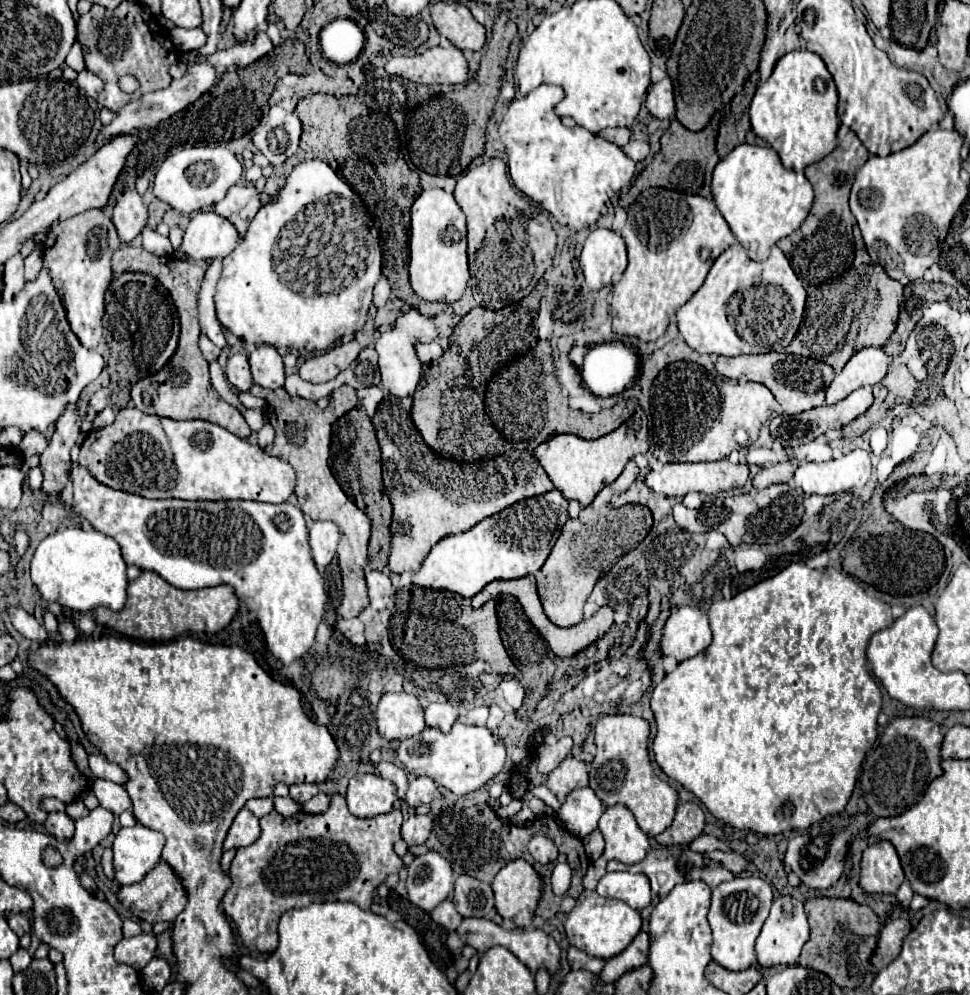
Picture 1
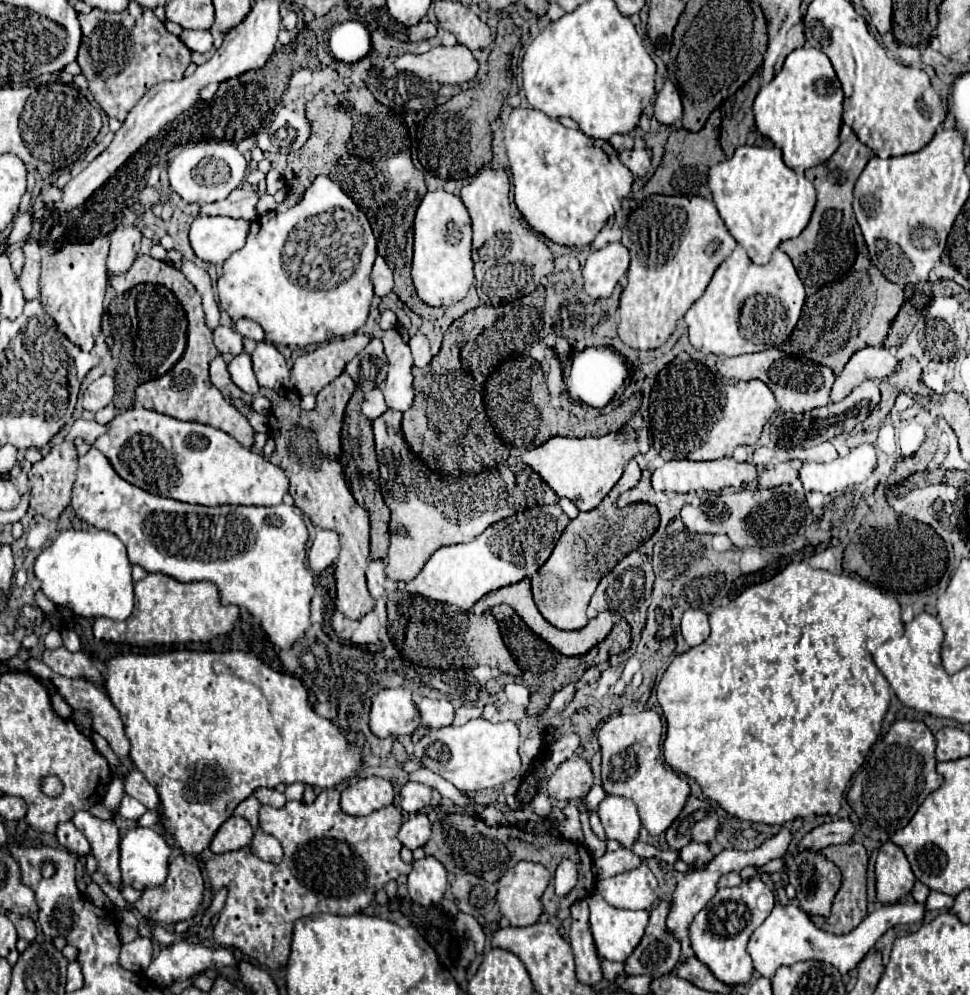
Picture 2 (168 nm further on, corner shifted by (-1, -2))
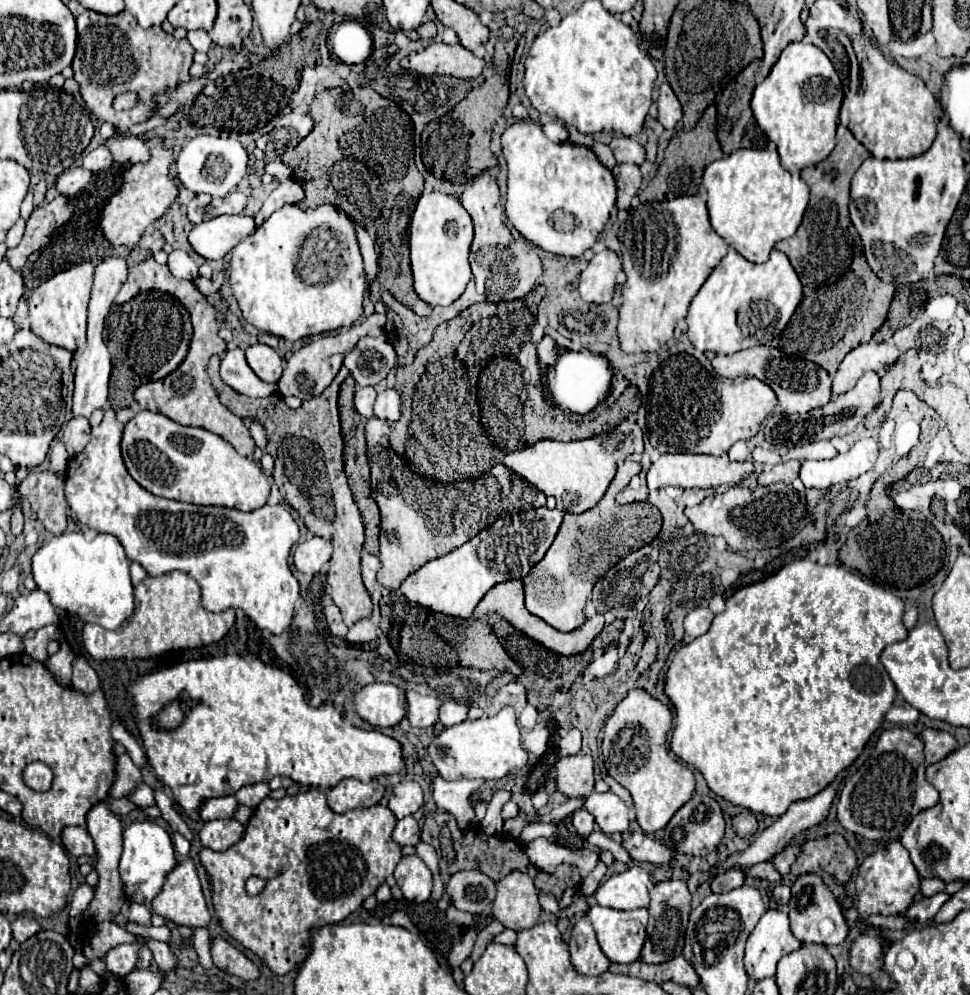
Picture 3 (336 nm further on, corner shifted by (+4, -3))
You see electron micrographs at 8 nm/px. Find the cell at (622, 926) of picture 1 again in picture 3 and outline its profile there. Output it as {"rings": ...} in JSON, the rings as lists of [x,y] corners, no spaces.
{"rings":[[[593,905],[587,917],[597,933],[597,941],[603,953],[613,963],[635,963],[641,959],[641,947],[645,945],[647,909],[617,911],[601,905]]]}

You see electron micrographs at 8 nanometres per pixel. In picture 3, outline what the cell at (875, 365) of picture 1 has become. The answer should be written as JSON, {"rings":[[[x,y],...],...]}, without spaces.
{"rings":[[[871,339],[869,343],[855,347],[847,353],[833,377],[833,393],[841,395],[853,389],[853,385],[865,371],[877,371],[881,375],[887,367],[891,367],[897,361],[897,357],[899,349],[885,341],[877,343]]]}

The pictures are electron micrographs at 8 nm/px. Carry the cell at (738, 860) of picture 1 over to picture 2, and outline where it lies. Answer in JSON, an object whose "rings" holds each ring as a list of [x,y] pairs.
{"rings":[[[690,842],[690,846],[684,846],[680,850],[680,858],[686,864],[708,864],[714,860],[712,850],[708,848],[708,844],[698,844],[698,842]]]}

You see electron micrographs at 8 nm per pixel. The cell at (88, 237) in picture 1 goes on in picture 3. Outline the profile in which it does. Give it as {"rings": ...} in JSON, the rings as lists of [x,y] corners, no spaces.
{"rings":[[[81,263],[67,271],[57,273],[49,281],[41,283],[29,303],[29,327],[31,331],[49,345],[63,347],[67,351],[77,351],[83,343],[85,347],[85,327],[87,327],[87,303],[93,285],[93,263]]]}

